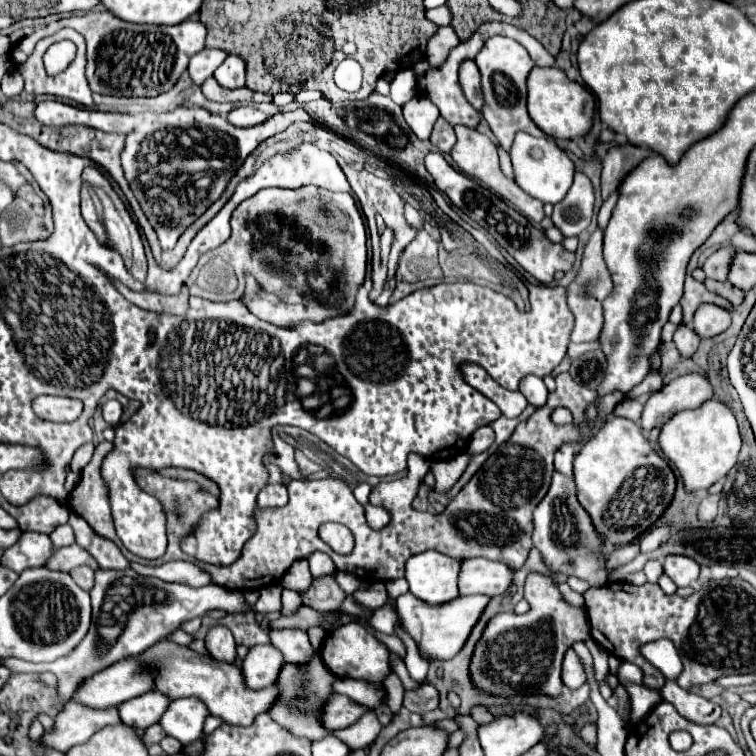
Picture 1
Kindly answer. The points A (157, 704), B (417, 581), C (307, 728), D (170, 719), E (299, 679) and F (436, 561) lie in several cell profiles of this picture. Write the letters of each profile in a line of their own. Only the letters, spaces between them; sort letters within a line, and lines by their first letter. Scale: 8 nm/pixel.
A
B F
C E
D

